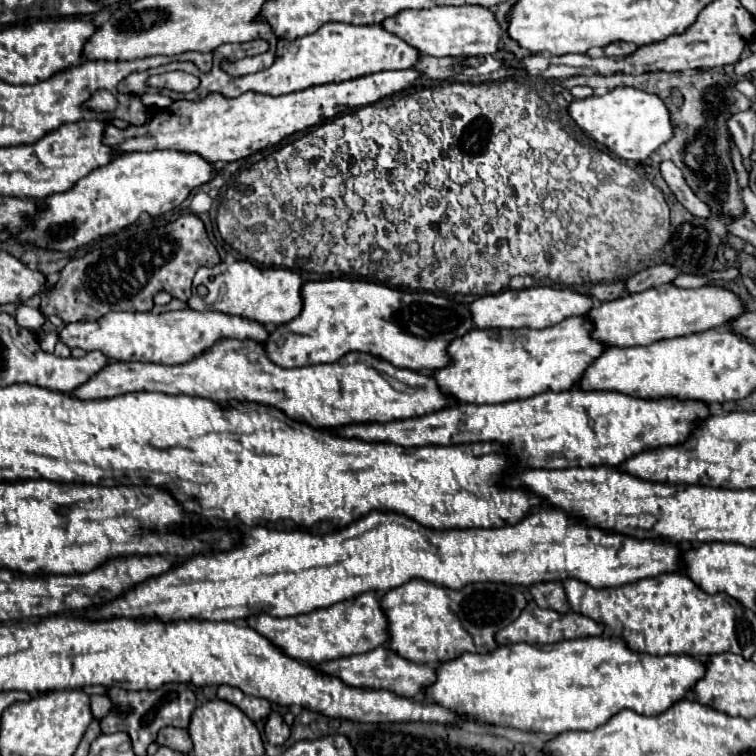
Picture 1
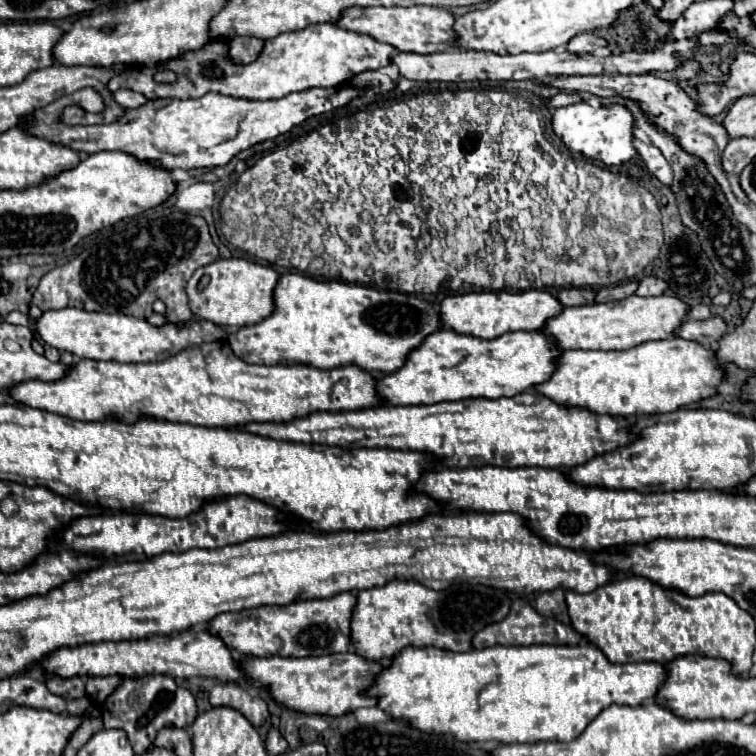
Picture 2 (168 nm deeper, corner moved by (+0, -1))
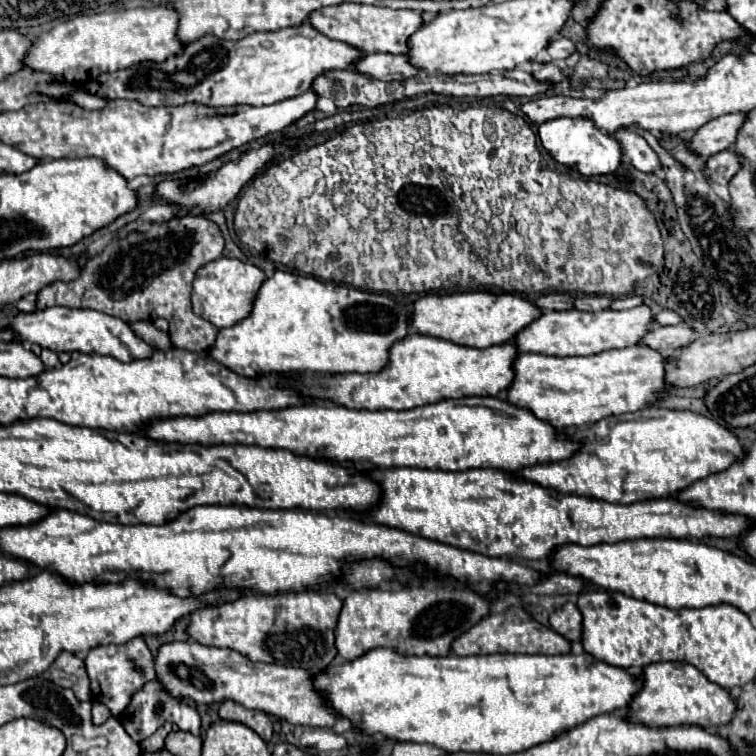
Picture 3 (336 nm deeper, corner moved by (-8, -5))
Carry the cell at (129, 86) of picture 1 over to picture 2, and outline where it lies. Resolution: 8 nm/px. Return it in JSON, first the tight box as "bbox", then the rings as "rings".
{"bbox":[121,24,395,100],"rings":[[[311,24],[303,30],[285,32],[271,40],[265,40],[259,58],[253,60],[251,64],[235,64],[229,56],[227,42],[213,40],[199,50],[189,50],[187,54],[181,54],[179,58],[171,60],[171,72],[179,76],[175,84],[155,82],[151,68],[129,68],[129,74],[121,74],[121,88],[139,92],[149,100],[173,96],[199,98],[205,96],[207,92],[219,92],[225,96],[247,100],[273,100],[315,86],[319,88],[339,86],[359,72],[391,64],[393,52],[395,52],[393,46],[377,42],[371,36],[355,34],[333,24]]]}

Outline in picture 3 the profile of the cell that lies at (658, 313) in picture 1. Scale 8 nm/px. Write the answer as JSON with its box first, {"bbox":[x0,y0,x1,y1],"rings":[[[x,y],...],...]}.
{"bbox":[515,304,655,356],"rings":[[[641,304],[631,310],[603,310],[603,312],[581,312],[581,310],[563,310],[563,312],[543,312],[519,338],[515,338],[517,350],[537,352],[549,356],[591,356],[605,350],[629,348],[641,342],[641,338],[651,332],[655,318],[649,306]]]}

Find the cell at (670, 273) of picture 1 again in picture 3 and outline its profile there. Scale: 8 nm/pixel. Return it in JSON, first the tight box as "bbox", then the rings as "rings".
{"bbox":[575,296,613,312],"rings":[[[581,296],[575,300],[575,308],[585,312],[599,312],[611,308],[611,302],[613,302],[611,296]]]}

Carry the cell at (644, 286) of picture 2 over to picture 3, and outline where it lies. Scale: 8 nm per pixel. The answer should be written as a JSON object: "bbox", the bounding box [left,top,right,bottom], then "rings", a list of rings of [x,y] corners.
{"bbox":[611,294,645,310],"rings":[[[633,294],[633,296],[623,296],[623,298],[615,298],[613,304],[611,304],[611,308],[615,308],[615,310],[635,308],[635,306],[639,306],[643,300],[645,300],[645,298],[643,298],[643,296],[637,296],[637,294]]]}

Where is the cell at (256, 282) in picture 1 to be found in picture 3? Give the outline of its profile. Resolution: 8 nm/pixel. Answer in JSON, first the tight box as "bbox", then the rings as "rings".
{"bbox":[191,258,267,330],"rings":[[[233,258],[213,260],[213,262],[205,264],[203,268],[199,268],[195,274],[193,292],[191,292],[193,310],[195,310],[195,314],[209,320],[215,328],[219,328],[219,330],[229,328],[229,326],[241,322],[243,318],[247,318],[247,314],[251,314],[257,292],[265,280],[267,280],[267,274],[253,264],[233,260]]]}

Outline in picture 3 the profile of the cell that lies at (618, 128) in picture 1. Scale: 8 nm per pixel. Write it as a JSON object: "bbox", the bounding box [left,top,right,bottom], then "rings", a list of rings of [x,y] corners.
{"bbox":[539,118,623,176],"rings":[[[555,118],[539,126],[539,140],[541,146],[561,164],[575,168],[583,176],[597,176],[597,174],[611,174],[621,166],[623,146],[615,140],[607,130],[595,126],[589,118]]]}

